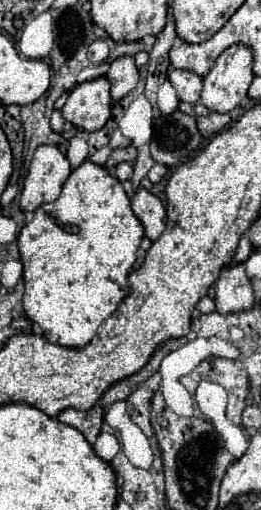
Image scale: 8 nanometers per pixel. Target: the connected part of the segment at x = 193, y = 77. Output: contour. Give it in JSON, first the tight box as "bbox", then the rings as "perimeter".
{"bbox":[169,70,203,104],"perimeter":[[[173,70],[169,74],[169,82],[177,90],[177,96],[181,102],[197,104],[201,98],[201,88],[203,88],[203,78],[195,72],[189,70]]]}

